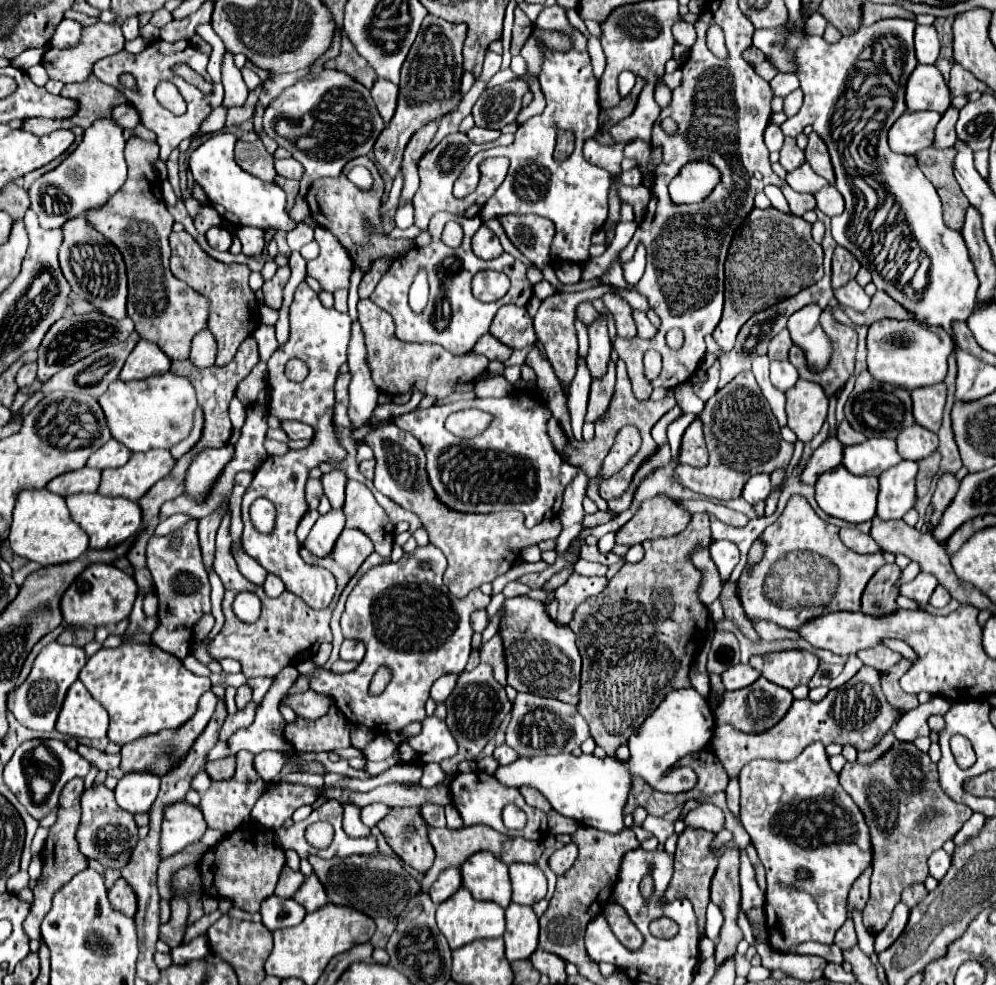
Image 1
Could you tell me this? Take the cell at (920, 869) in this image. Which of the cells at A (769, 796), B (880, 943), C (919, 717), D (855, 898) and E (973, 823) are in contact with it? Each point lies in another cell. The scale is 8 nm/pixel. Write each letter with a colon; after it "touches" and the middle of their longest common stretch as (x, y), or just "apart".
A: touches (861, 813)
B: touches (889, 918)
C: touches (905, 742)
D: touches (869, 886)
E: touches (962, 826)

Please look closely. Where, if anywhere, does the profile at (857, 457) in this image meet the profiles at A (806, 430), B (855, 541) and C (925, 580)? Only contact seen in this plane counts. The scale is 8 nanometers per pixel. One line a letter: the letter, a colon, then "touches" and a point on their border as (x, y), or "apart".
A: apart
B: apart
C: apart

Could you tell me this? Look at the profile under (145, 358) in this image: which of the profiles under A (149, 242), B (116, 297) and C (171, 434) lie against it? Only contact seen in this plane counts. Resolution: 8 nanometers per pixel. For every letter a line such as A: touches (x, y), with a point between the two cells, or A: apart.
A: touches (159, 347)
B: apart
C: touches (144, 377)

